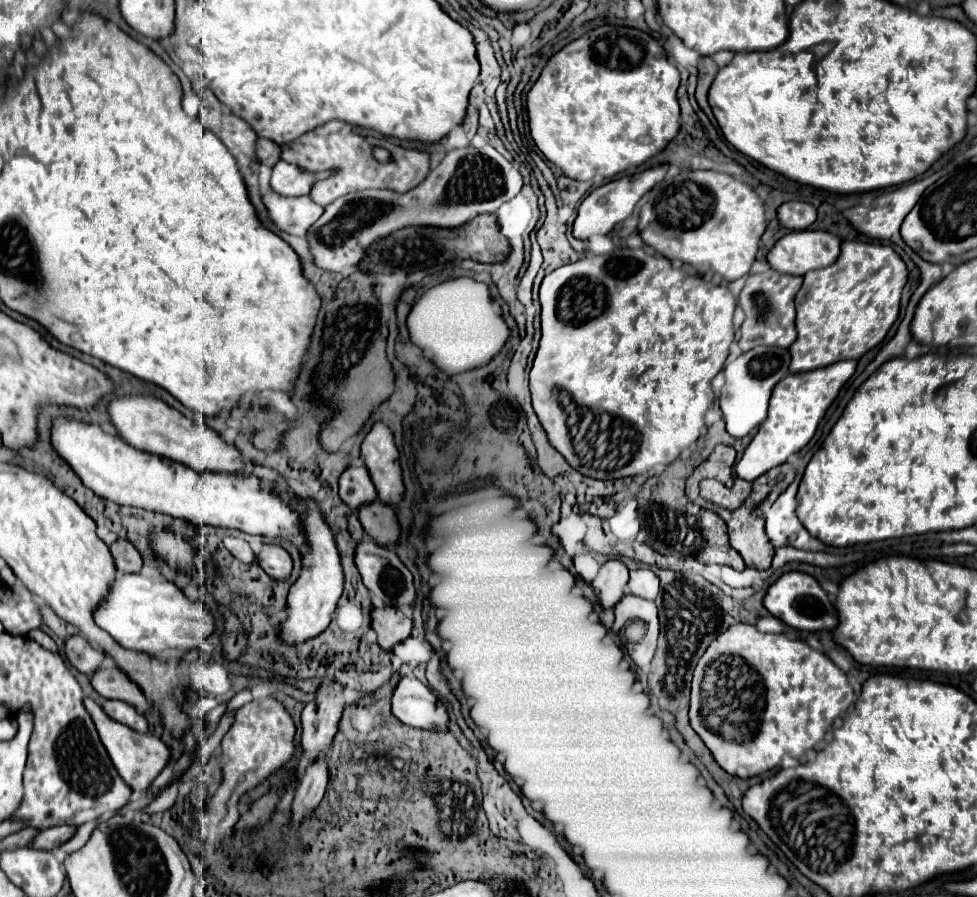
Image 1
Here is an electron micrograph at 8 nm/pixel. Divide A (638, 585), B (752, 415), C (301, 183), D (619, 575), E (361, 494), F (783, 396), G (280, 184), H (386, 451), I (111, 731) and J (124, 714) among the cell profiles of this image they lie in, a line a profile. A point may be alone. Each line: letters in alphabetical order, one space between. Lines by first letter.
A
B
C G
D
E
F
H
I
J

